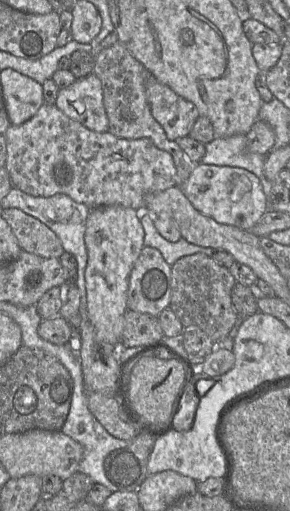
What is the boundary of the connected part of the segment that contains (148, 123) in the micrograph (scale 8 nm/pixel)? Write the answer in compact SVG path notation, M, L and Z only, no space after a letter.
M116 42L97 54L93 73L102 83L103 103L109 120L108 132L119 138L148 138L157 148L168 152L176 167L177 186L181 187L193 171L195 163L190 161L176 141L167 138L164 129L151 114L146 98L150 72L120 42Z

